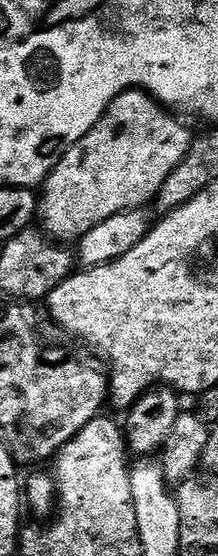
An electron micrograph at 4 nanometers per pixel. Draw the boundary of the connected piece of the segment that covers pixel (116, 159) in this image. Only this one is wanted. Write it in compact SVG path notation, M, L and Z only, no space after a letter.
M143 90L118 94L118 98L114 98L114 102L110 102L110 106L98 118L96 125L73 148L66 150L64 157L52 167L52 173L39 189L38 224L41 224L39 227L43 235L56 242L76 242L94 230L98 222L114 218L114 214L151 205L160 195L166 178L174 174L174 166L186 158L194 139L194 132L179 118L175 111L169 110Z

